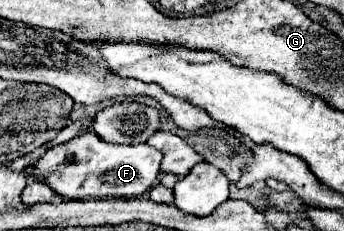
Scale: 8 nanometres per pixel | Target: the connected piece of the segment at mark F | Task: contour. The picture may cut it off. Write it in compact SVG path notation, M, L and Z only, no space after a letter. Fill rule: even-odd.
M86 131L80 137L74 137L72 141L58 145L50 151L46 151L40 159L38 159L38 175L44 183L48 183L56 193L60 195L68 195L70 199L108 199L108 197L140 197L144 191L148 191L148 187L154 185L154 181L160 175L160 163L162 163L162 155L158 149L150 147L148 143L144 145L112 145L102 141L96 133ZM66 155L74 155L74 163L64 163Z

